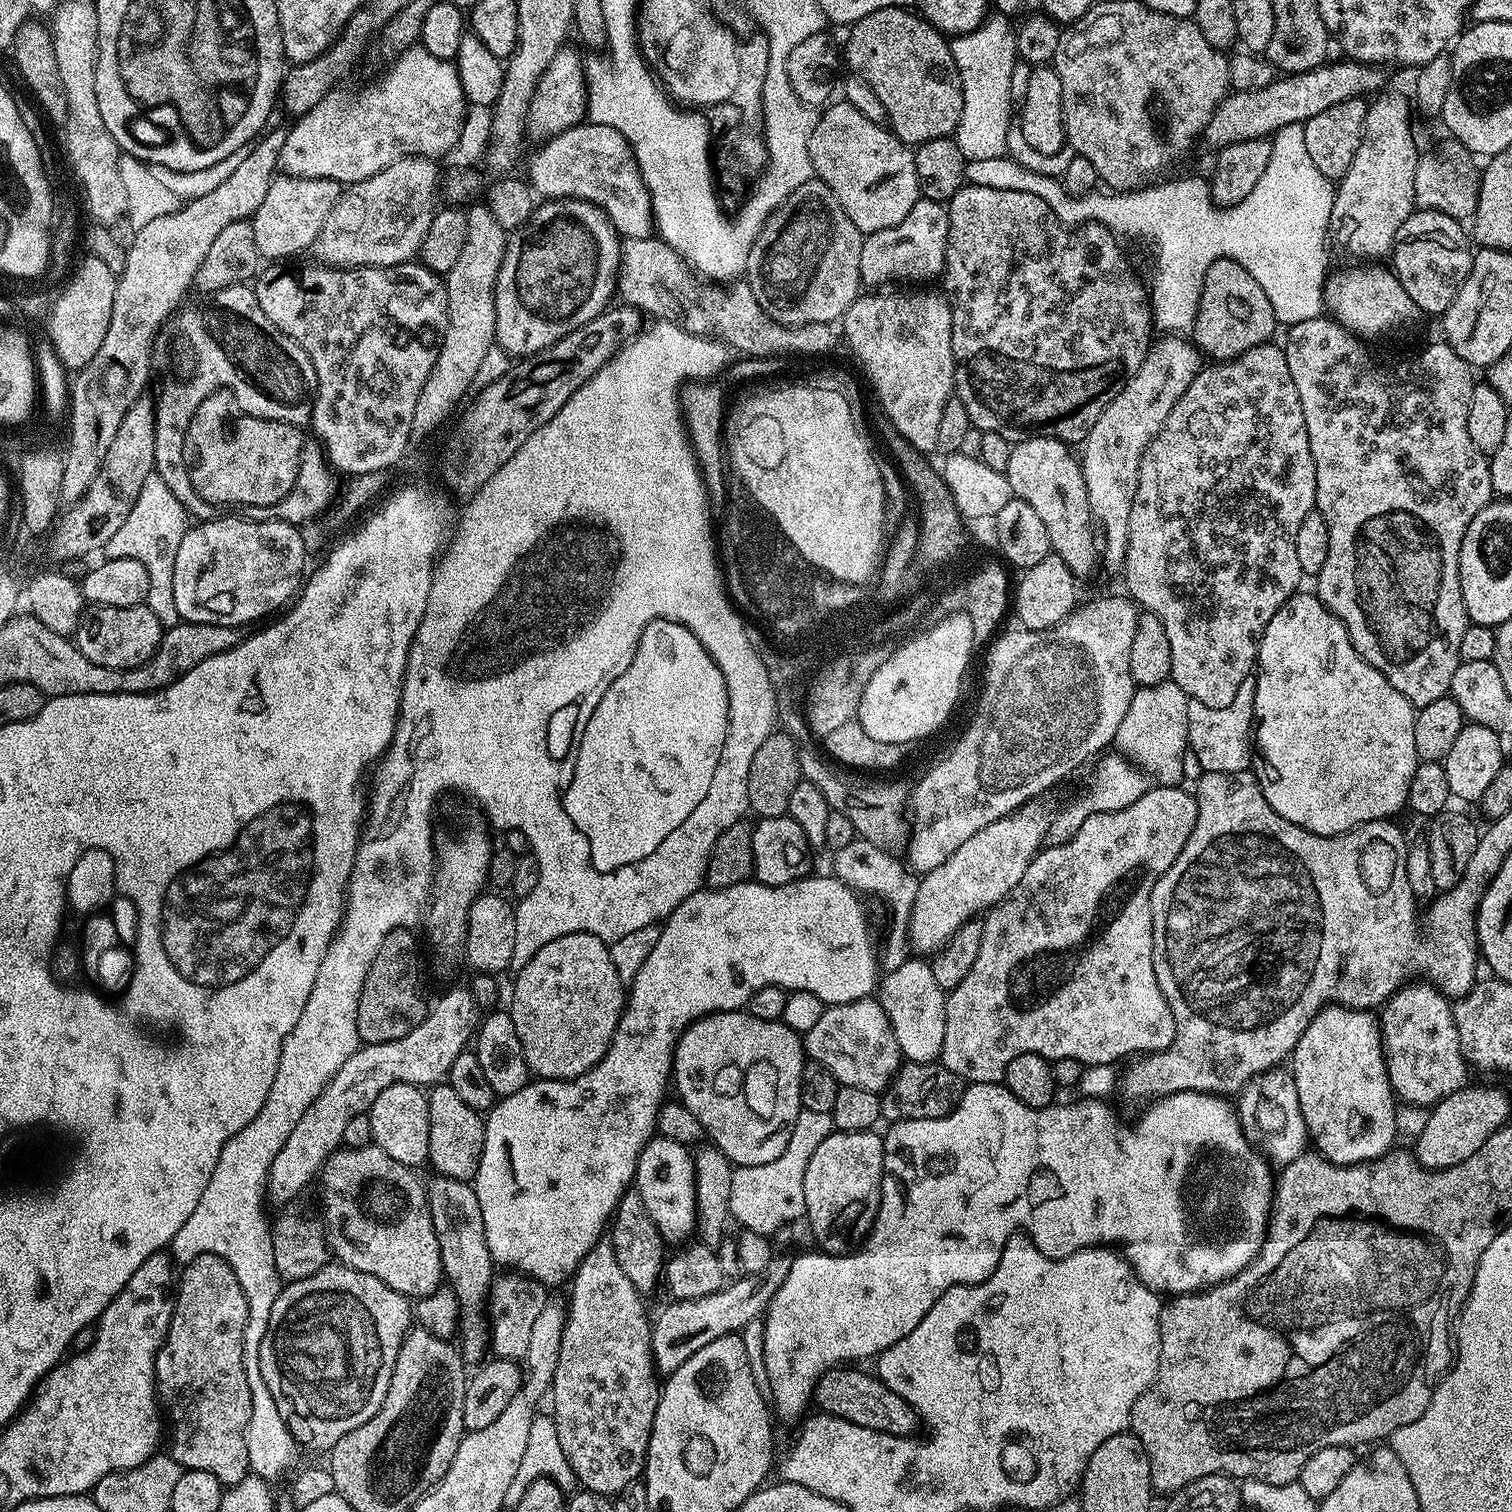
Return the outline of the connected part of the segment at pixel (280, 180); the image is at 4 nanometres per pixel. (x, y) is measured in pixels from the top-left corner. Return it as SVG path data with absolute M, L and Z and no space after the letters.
M277 175L272 181L265 201L251 216L254 243L261 257L268 262L280 262L287 256L307 253L322 230L322 222L334 210L340 200L342 185L330 178L302 178L301 176Z

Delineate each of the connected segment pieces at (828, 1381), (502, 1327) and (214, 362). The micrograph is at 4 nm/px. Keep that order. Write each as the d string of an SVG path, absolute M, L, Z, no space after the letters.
M837 1366L820 1376L814 1393L814 1404L826 1416L840 1416L854 1426L866 1426L866 1430L874 1430L882 1434L895 1436L912 1436L915 1433L918 1417L890 1386L880 1381L879 1376L871 1371L859 1372L856 1366Z
M523 1274L497 1275L492 1287L488 1289L486 1319L490 1329L490 1352L501 1360L523 1361L527 1348L530 1347L530 1334L538 1314L542 1314L545 1304L549 1303L549 1289Z
M247 283L226 286L211 293L210 300L212 304L205 308L196 308L193 312L181 311L175 317L176 329L172 332L168 373L164 376L160 393L155 393L154 396L154 470L186 512L200 522L217 519L218 508L217 505L203 500L190 482L188 470L184 466L184 439L188 423L192 421L198 406L202 406L205 398L221 390L231 392L233 401L237 405L244 404L243 411L249 416L261 416L267 420L281 420L287 424L304 426L312 419L312 402L316 391L314 366L306 350L302 350L302 346L298 346L298 342L294 342L286 334L282 334L282 330L278 330L274 322L270 322L270 318L262 314L262 306L258 306L255 291Z

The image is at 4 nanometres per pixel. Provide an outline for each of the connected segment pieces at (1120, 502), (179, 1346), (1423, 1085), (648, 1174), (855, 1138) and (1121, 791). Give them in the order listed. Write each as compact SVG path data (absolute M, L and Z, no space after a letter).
M1168 334L1160 339L1149 347L1134 378L1130 378L1130 382L1122 386L1118 398L1098 414L1098 422L1090 426L1090 434L1082 441L1084 456L1079 457L1080 469L1084 472L1092 523L1098 533L1098 556L1103 567L1105 564L1116 573L1123 569L1126 558L1130 510L1134 506L1134 494L1138 494L1142 454L1158 430L1162 430L1170 410L1174 410L1178 398L1186 394L1190 382L1194 382L1202 367L1202 353L1191 339L1180 334Z
M202 1254L194 1258L190 1263L183 1265L181 1274L178 1276L178 1291L174 1296L174 1307L172 1310L172 1321L170 1330L164 1339L164 1345L156 1355L156 1395L163 1411L166 1413L166 1424L172 1427L172 1448L170 1455L180 1463L184 1470L206 1470L214 1474L218 1482L229 1486L242 1482L244 1476L249 1475L248 1455L246 1454L246 1426L250 1422L252 1403L250 1402L250 1386L246 1382L246 1370L244 1369L244 1331L246 1330L246 1318L248 1317L248 1299L242 1294L242 1286L234 1274L234 1270L222 1258L214 1254Z
M1427 982L1405 983L1378 1012L1384 1061L1397 1101L1427 1109L1469 1083L1470 1065L1462 1054L1449 997Z
M661 1135L652 1139L636 1159L634 1188L645 1203L646 1212L654 1218L654 1226L658 1226L661 1238L669 1245L679 1245L697 1231L695 1166L693 1153L685 1145Z
M834 1130L814 1150L810 1166L806 1166L806 1221L812 1227L821 1249L833 1254L849 1251L848 1239L863 1241L872 1230L872 1224L880 1209L880 1187L884 1181L884 1138L879 1131L841 1132Z
M1118 752L1110 753L1105 753L1098 760L1101 761L1095 766L1082 792L1057 815L1055 813L1049 821L1045 836L1045 841L1049 845L1060 845L1062 842L1068 842L1078 834L1078 829L1086 817L1090 817L1094 813L1114 813L1116 810L1125 809L1152 787L1152 778L1147 772L1136 766L1126 756Z

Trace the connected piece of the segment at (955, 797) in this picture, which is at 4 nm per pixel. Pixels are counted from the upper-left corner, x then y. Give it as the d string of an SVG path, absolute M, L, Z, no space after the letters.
M1121 594L1121 596L1106 596L1073 609L1066 619L1046 630L1031 631L1029 628L1014 628L991 646L986 662L982 692L976 706L976 712L968 728L957 740L947 758L938 761L917 782L913 792L911 789L908 798L910 839L906 844L906 849L908 848L906 862L914 872L923 874L929 872L935 866L940 866L971 835L977 833L978 830L982 830L982 827L988 826L991 822L996 822L998 818L1002 818L1011 812L1019 811L1019 808L1027 804L1029 800L1041 797L1042 793L1054 787L1068 774L1078 769L1088 758L1096 753L1096 755L1103 753L1113 743L1118 726L1120 726L1136 691L1133 675L1130 674L1130 651L1131 643L1134 642L1134 634L1137 633L1139 613L1139 607L1131 597L1124 594Z

